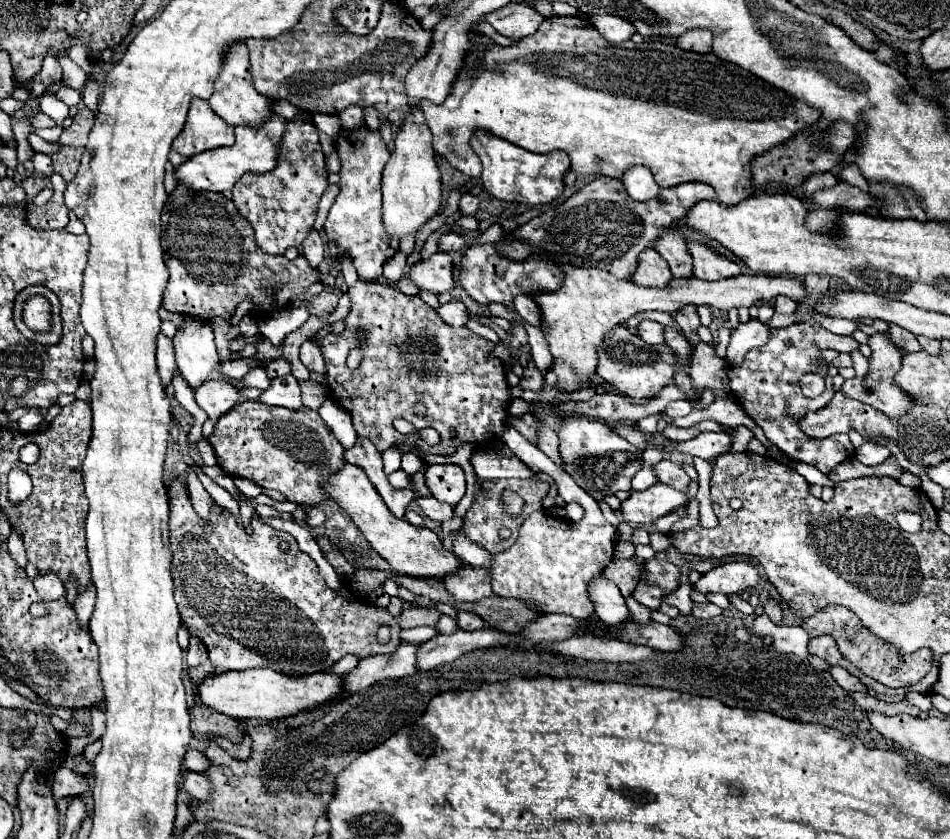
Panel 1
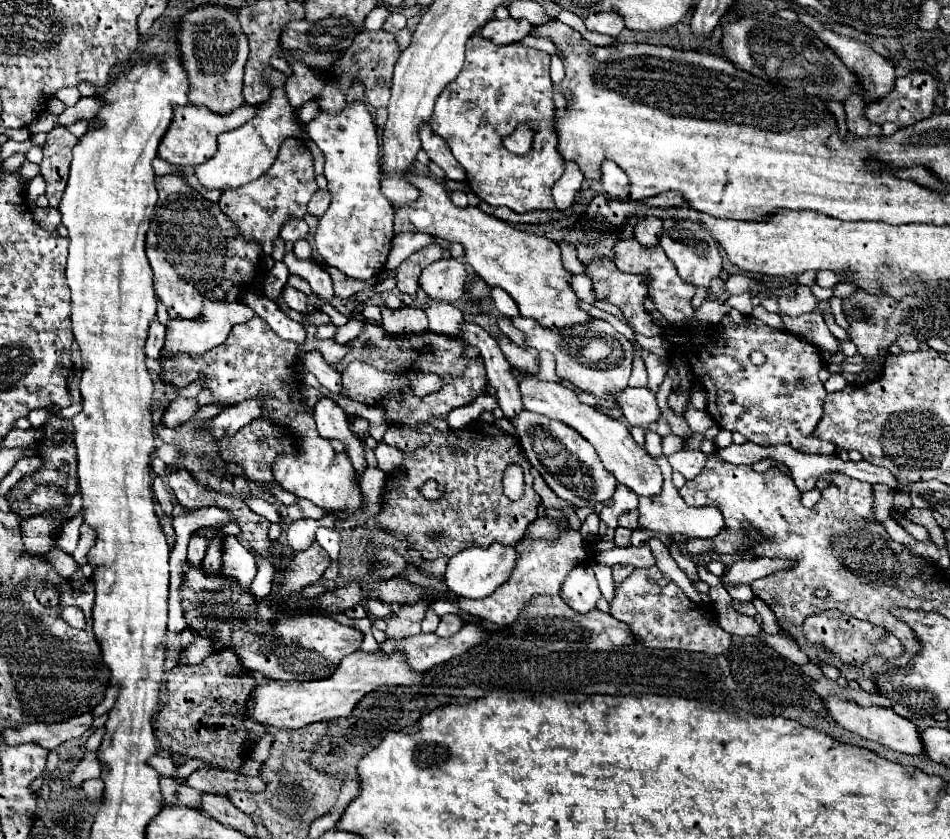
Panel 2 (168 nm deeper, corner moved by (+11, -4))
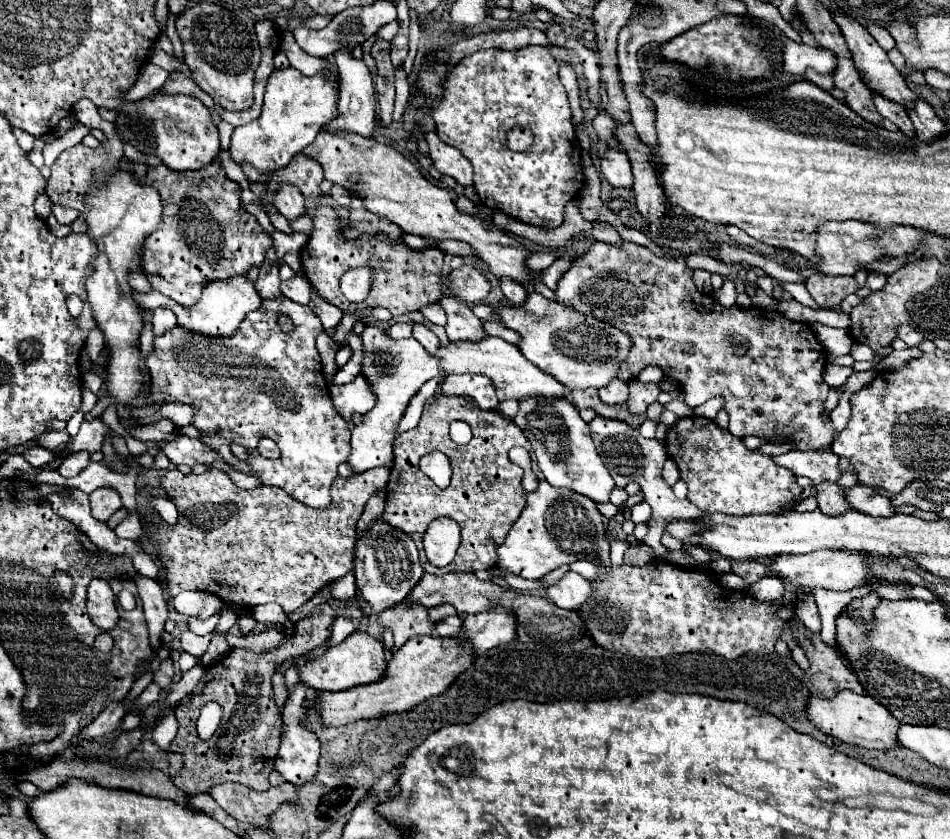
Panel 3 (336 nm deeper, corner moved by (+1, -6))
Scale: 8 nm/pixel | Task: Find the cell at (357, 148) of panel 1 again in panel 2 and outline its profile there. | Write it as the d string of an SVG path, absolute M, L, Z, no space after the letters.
M362 100L346 104L338 114L320 110L304 130L326 156L324 176L332 194L332 204L320 218L314 240L328 266L338 268L346 278L368 280L384 270L392 246L394 208L380 194L380 156L378 134Z

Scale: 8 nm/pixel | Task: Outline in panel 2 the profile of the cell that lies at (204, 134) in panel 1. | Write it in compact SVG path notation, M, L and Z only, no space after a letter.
M194 104L174 106L172 122L158 146L158 158L166 160L174 166L198 166L202 162L208 162L216 154L218 134L242 126L244 122L254 118L254 114L256 114L256 108L250 104L244 104L238 110L234 110L232 114L222 114L222 116L214 114L212 110L206 110L204 106L194 106Z

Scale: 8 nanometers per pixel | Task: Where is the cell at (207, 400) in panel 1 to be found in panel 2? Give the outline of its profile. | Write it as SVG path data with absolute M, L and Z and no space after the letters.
M176 398L166 406L160 422L164 426L168 426L168 428L176 428L176 426L188 422L194 416L196 410L198 410L196 400L192 400L192 398Z

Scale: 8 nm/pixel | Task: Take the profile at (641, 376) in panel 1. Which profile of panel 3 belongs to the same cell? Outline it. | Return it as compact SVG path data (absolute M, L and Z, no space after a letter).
M530 292L526 304L520 308L502 306L498 318L504 326L516 330L522 340L518 342L520 352L544 372L556 376L570 390L574 388L604 388L618 378L620 364L632 350L632 338L620 328L610 326L604 320L592 318L570 310L564 304L550 302L538 292Z

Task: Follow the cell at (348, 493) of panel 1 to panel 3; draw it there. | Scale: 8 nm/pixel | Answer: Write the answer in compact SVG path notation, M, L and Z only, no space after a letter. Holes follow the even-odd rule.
M282 296L280 300L262 300L262 306L256 312L250 312L236 336L230 340L204 340L204 336L192 336L192 332L184 332L184 328L176 328L160 338L154 338L154 354L146 358L146 366L152 376L152 392L148 402L184 402L196 408L196 416L192 424L202 430L202 442L216 448L222 458L232 464L238 472L258 474L264 484L278 486L292 498L314 506L328 508L330 506L330 488L338 478L338 464L348 460L350 456L350 430L342 416L334 410L328 386L324 382L320 354L314 346L316 336L322 332L320 318L302 304L296 304ZM276 312L284 312L296 324L296 332L292 336L280 332L276 324ZM262 436L272 438L280 446L280 458L268 460L256 452L256 444ZM236 442L250 450L248 460L240 460L232 454L230 444Z

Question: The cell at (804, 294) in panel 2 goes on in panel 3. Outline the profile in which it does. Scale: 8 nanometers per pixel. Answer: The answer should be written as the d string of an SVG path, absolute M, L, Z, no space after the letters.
M812 274L806 280L806 288L814 302L820 308L834 308L842 302L844 296L854 294L858 284L854 276L828 276L828 274Z

